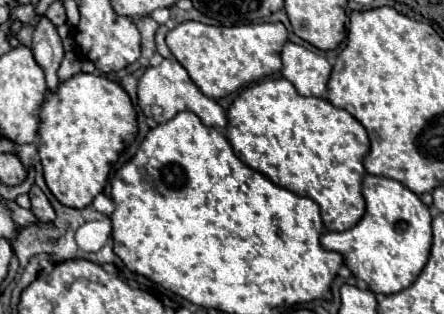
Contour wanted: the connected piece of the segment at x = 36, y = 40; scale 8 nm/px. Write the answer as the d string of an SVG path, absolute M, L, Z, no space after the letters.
M43 16L39 26L33 32L33 56L35 62L43 68L45 72L45 80L47 80L47 88L49 92L57 90L59 86L59 78L57 78L57 70L61 66L63 60L63 44L61 38L57 36L55 26Z

